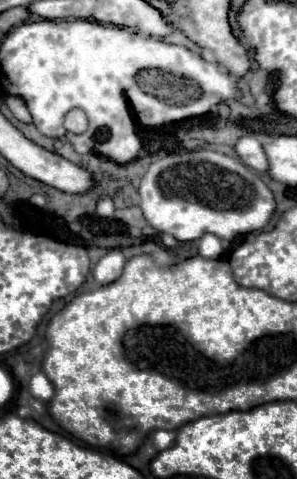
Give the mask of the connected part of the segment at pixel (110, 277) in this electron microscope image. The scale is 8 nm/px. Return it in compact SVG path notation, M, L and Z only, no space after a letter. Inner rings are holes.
M110 250L106 256L102 256L94 268L94 278L98 284L110 284L114 280L118 280L118 276L122 274L122 268L126 264L126 258L122 254L122 250Z

